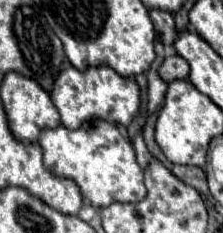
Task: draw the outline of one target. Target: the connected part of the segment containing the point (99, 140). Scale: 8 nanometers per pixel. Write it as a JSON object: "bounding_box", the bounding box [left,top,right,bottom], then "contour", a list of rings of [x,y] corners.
{"bounding_box":[39,121,145,207],"contour":[[[95,121],[83,123],[79,129],[67,129],[63,125],[55,129],[41,129],[39,145],[43,149],[45,167],[59,175],[73,179],[81,195],[91,201],[93,207],[107,207],[115,201],[141,201],[145,197],[143,169],[135,161],[135,151],[129,139],[125,139],[115,123]]]}

